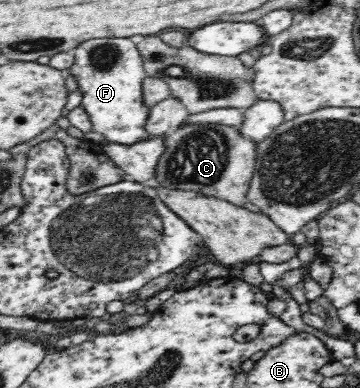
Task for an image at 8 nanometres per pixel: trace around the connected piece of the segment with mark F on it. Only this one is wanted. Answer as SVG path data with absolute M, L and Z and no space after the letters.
M130 38L90 39L86 43L80 43L72 52L74 65L67 72L72 72L77 77L78 89L83 93L81 104L89 115L91 131L100 134L110 144L134 145L153 139L146 130L151 107L146 106L142 91L142 83L147 75L135 43Z

